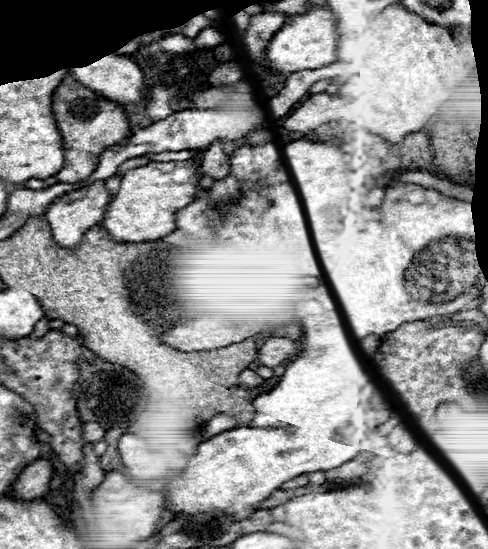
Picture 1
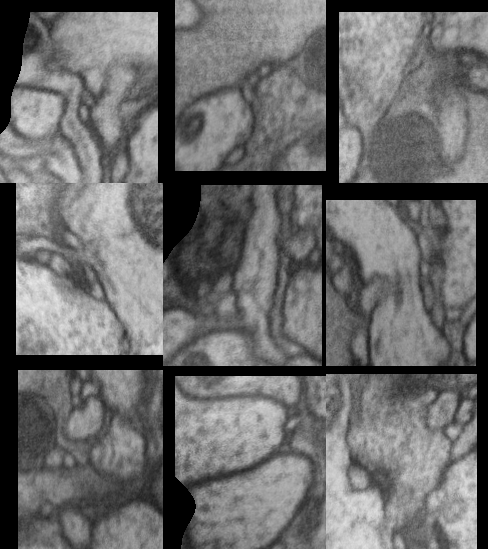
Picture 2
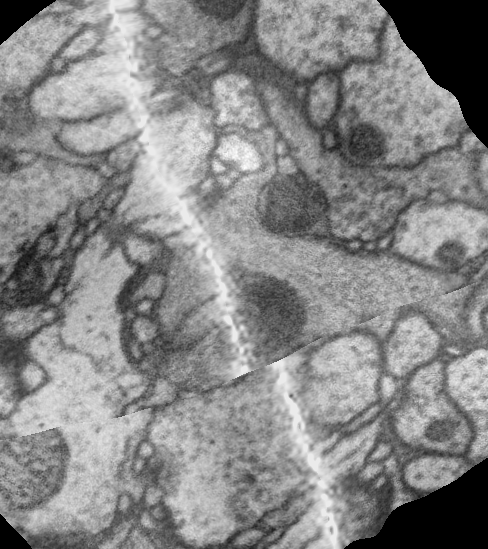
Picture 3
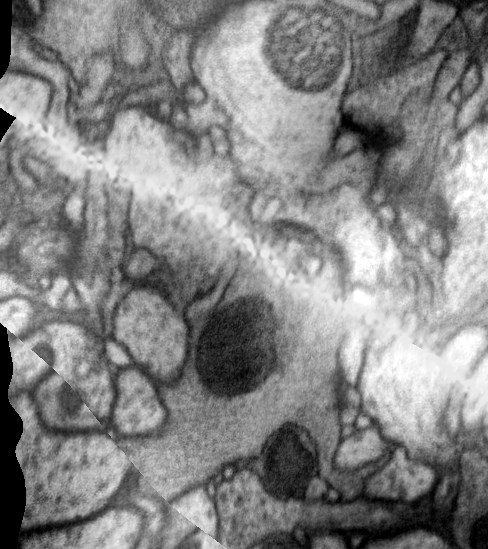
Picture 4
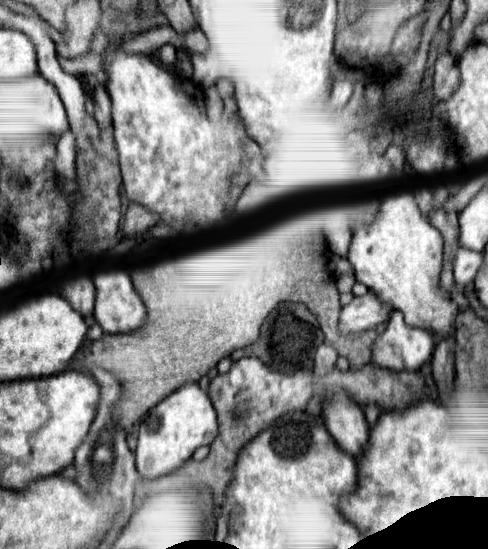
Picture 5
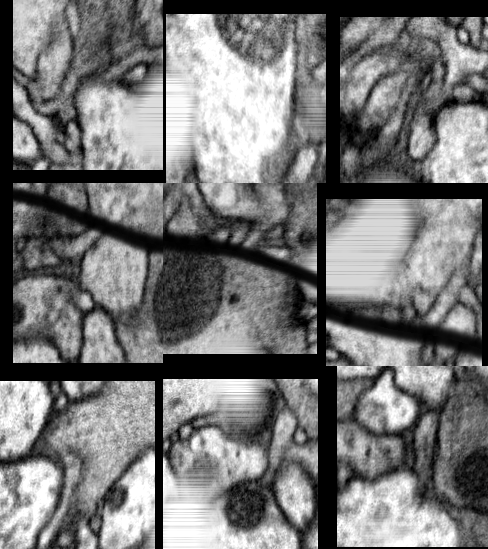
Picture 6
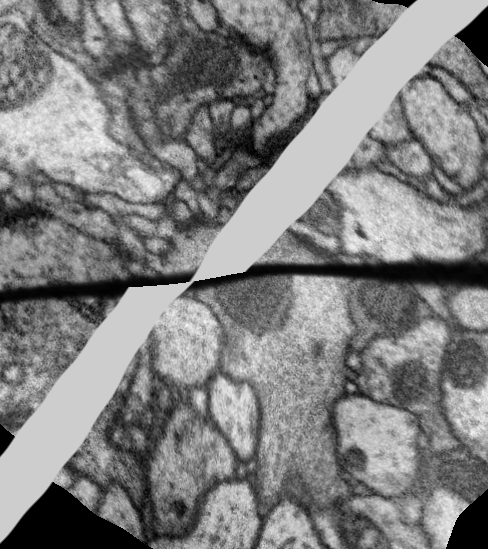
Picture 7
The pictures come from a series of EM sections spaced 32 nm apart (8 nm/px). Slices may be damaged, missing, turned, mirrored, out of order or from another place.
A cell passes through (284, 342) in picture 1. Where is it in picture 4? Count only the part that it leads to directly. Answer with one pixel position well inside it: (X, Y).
(294, 251)

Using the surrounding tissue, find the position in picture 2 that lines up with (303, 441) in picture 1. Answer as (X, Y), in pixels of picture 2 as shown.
(392, 274)

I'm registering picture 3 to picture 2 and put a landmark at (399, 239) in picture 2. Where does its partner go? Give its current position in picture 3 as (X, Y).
(87, 261)

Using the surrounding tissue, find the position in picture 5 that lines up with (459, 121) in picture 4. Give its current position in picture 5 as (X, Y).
(453, 49)

